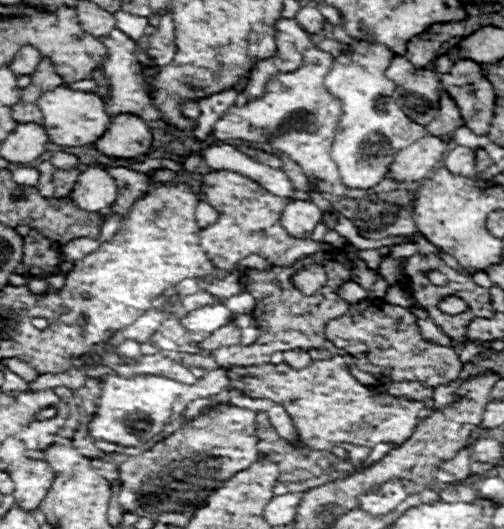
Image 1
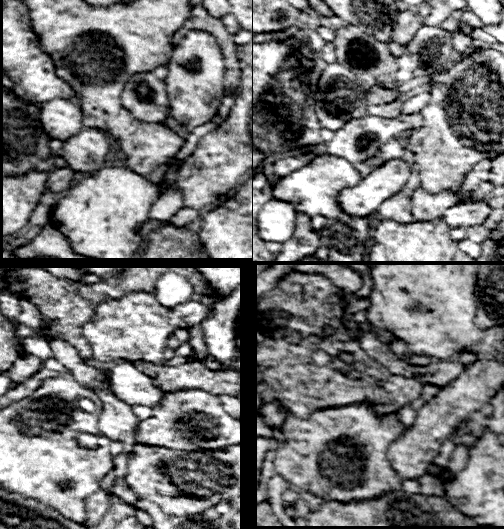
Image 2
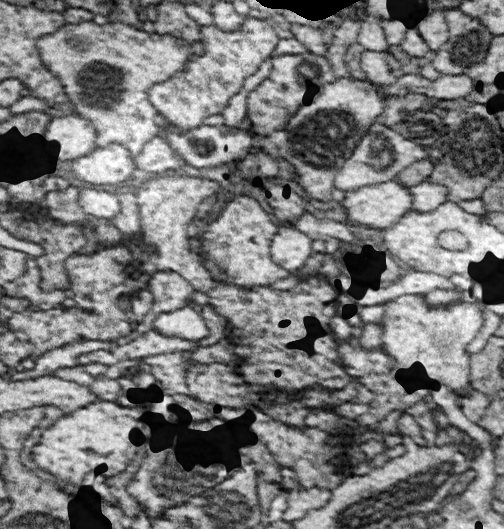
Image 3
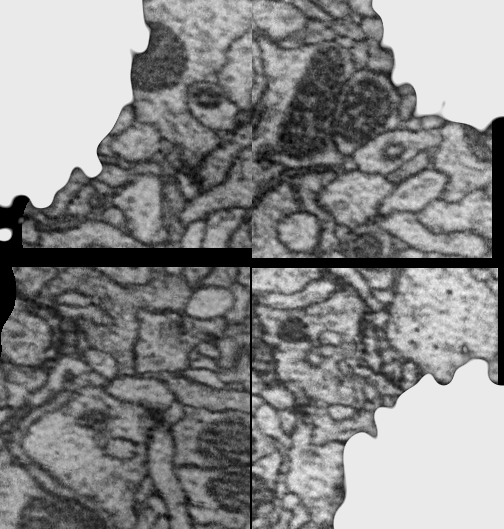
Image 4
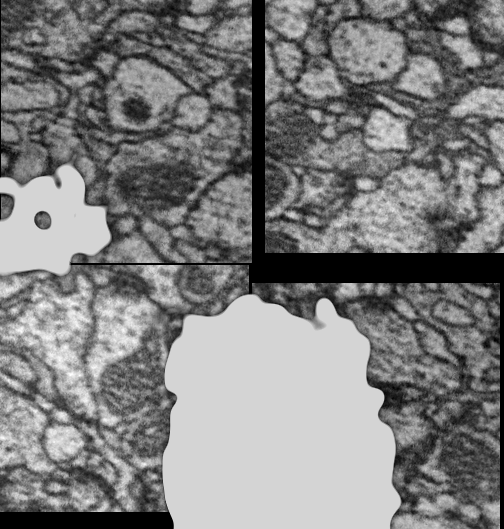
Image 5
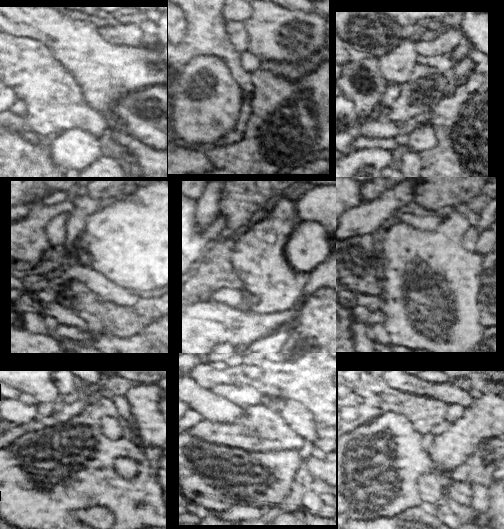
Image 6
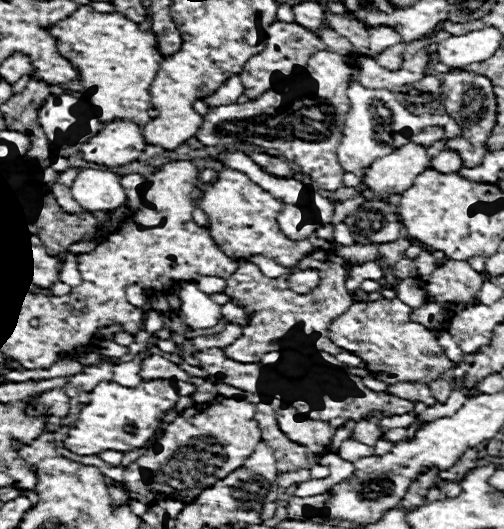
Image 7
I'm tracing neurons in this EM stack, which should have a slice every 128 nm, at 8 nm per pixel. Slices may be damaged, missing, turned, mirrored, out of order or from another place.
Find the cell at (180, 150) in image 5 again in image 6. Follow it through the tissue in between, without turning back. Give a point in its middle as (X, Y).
(259, 429)

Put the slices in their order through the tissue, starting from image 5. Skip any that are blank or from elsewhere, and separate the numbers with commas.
5, 1, 7, 3, 4, 2, 6

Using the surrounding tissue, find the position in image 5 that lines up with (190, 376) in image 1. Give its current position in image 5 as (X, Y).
(188, 73)

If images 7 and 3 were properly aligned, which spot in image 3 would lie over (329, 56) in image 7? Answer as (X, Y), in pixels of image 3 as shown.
(333, 83)

